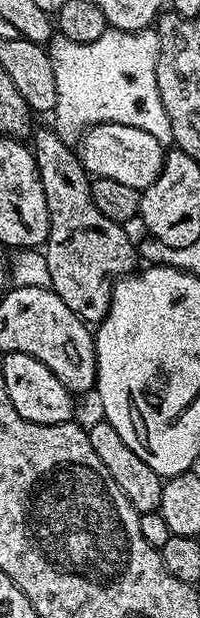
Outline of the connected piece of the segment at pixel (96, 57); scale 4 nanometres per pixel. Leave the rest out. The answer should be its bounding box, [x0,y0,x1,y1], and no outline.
[49,27,172,147]

